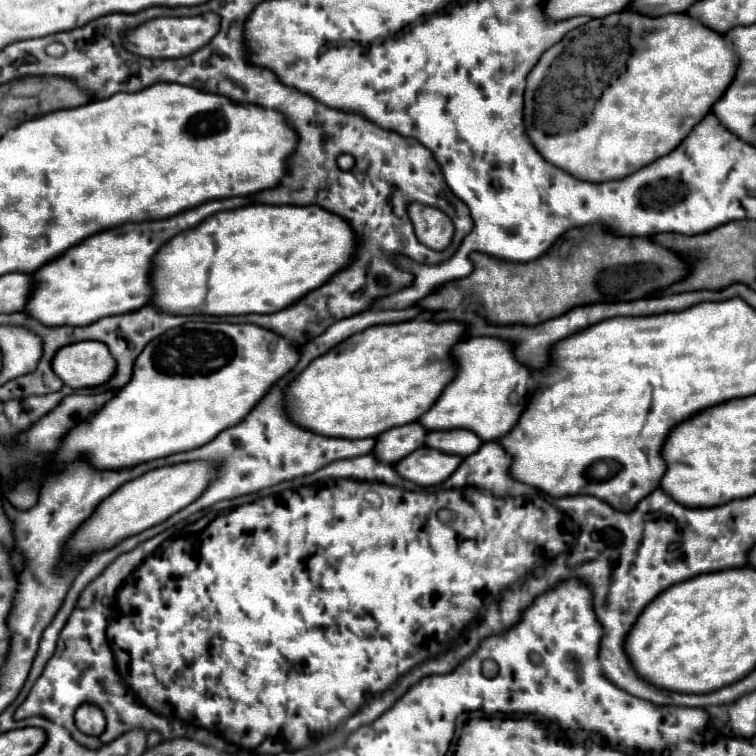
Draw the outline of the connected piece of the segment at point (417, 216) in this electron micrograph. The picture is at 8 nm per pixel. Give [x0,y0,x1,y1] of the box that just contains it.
[408,202,452,250]

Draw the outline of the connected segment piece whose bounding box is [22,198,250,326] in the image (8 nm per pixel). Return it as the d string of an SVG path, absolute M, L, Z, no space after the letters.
M248 198L210 200L164 220L122 224L118 228L98 232L96 236L68 248L56 260L50 260L44 268L38 268L32 274L32 290L22 312L44 326L84 326L94 324L104 316L116 316L120 312L142 308L152 296L148 274L150 260L156 250L178 232L198 226L206 220L206 216L246 204L250 204Z

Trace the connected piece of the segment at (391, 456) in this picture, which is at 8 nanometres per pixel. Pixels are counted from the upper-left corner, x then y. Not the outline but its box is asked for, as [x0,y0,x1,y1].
[372,422,426,464]

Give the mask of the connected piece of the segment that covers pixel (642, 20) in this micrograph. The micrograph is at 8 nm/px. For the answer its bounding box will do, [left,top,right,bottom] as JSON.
[524,10,736,182]

